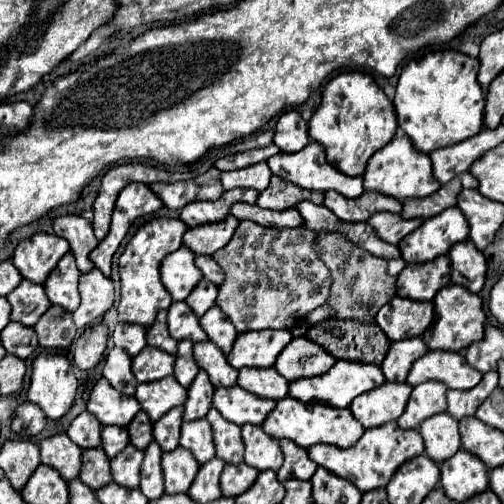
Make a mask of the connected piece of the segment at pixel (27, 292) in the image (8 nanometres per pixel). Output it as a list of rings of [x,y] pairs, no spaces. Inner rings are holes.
[[[23,280],[17,290],[7,296],[7,300],[11,304],[11,320],[25,326],[33,326],[51,306],[45,288],[27,280]]]

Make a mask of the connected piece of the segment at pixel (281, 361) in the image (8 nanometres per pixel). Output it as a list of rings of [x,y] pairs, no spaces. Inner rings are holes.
[[[293,338],[293,342],[277,356],[275,368],[291,382],[297,378],[325,374],[335,362],[337,360],[315,342],[309,342],[307,338]]]

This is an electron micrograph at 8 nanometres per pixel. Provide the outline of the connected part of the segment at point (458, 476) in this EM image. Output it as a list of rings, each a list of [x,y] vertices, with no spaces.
[[[459,450],[441,464],[441,488],[455,502],[463,502],[475,494],[481,494],[487,490],[487,486],[487,466],[467,450]]]

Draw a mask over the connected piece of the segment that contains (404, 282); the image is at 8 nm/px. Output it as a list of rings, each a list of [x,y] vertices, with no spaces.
[[[439,256],[425,264],[407,264],[397,276],[397,294],[411,300],[433,300],[437,290],[449,282],[449,256]]]

